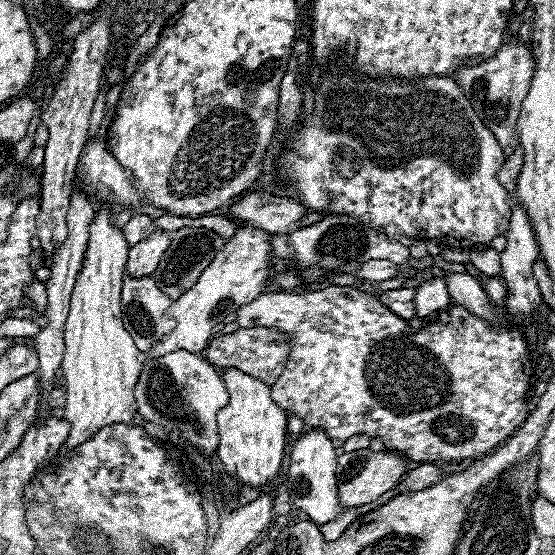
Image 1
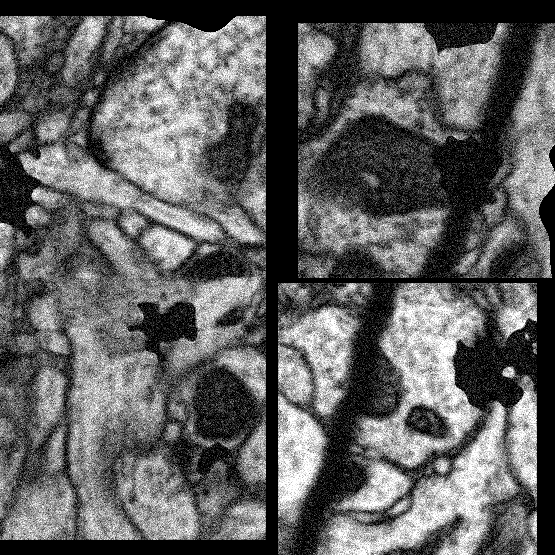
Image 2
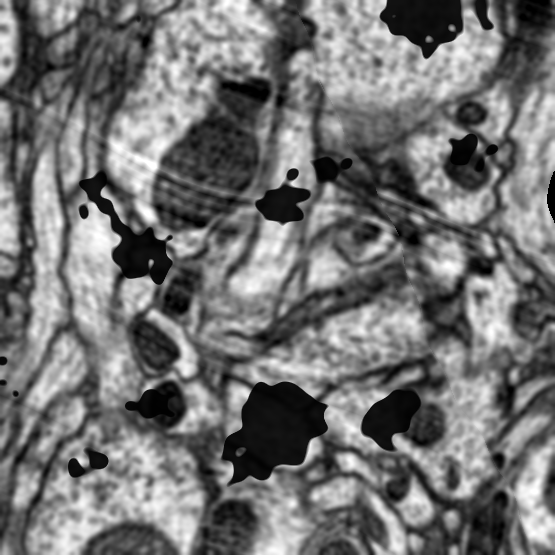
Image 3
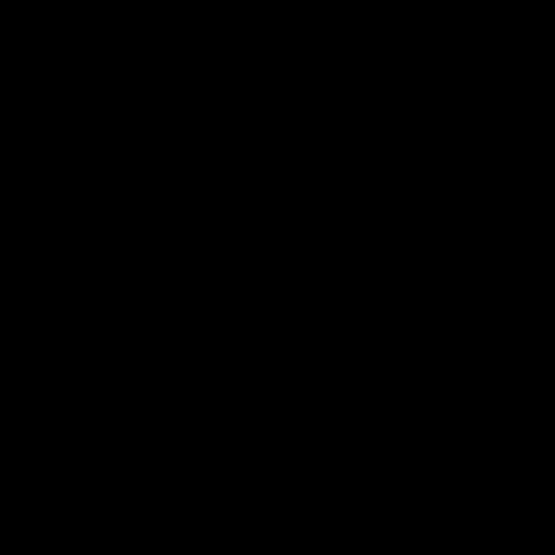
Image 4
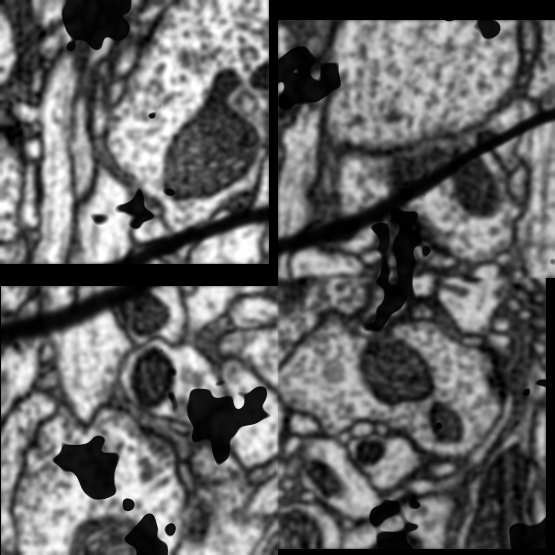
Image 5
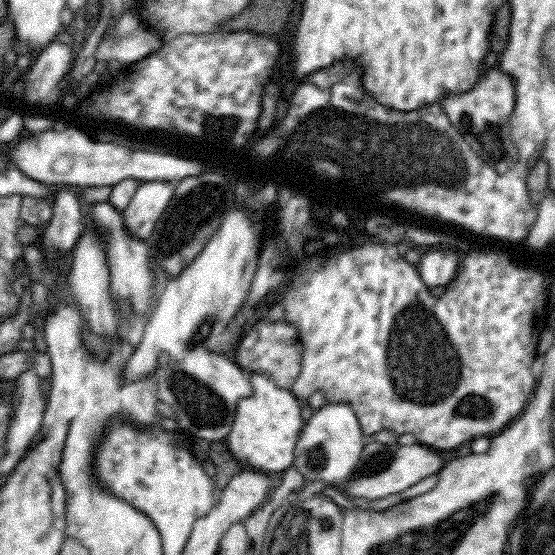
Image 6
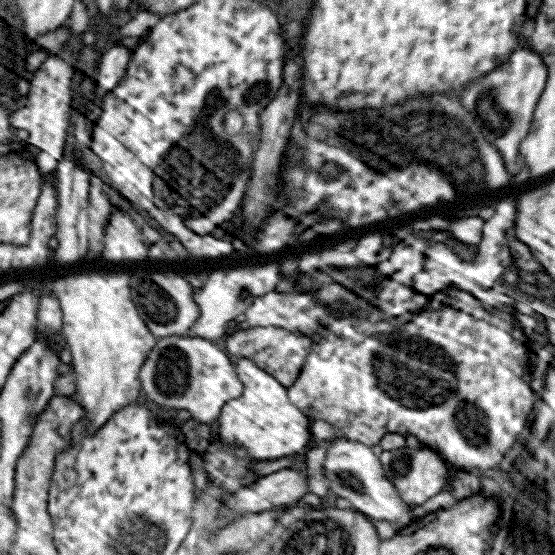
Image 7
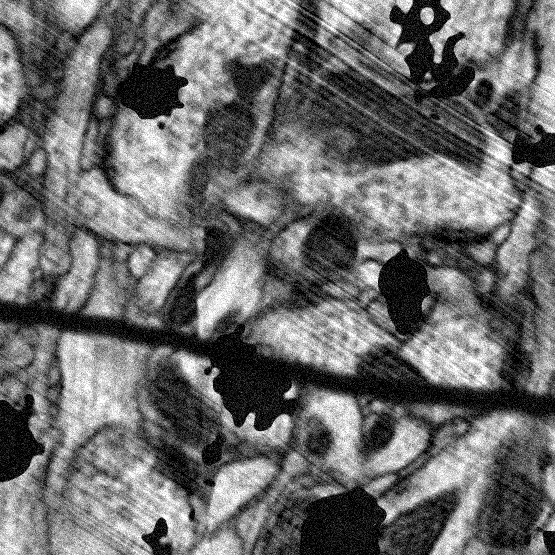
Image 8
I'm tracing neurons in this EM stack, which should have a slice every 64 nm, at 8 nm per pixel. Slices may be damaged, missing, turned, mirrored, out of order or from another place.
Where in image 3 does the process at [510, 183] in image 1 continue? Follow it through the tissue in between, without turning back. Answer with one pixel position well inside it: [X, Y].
[503, 153]

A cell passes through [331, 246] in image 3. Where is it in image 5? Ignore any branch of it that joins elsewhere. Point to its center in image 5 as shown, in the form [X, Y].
[309, 261]

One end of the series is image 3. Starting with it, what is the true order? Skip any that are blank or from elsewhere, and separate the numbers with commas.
3, 5, 7, 1, 8, 6, 2

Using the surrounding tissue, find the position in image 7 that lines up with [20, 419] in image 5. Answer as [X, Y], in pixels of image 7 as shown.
[48, 419]

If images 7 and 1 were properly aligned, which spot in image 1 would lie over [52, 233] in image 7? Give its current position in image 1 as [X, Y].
[32, 236]

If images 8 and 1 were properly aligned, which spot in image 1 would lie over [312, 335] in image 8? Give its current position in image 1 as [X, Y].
[317, 315]

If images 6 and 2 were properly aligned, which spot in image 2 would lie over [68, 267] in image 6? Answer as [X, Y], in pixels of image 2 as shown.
[60, 277]

